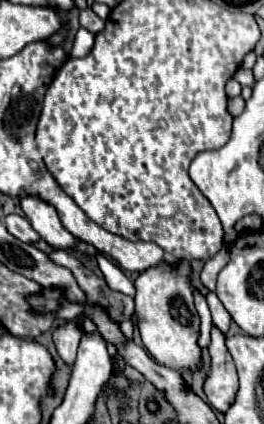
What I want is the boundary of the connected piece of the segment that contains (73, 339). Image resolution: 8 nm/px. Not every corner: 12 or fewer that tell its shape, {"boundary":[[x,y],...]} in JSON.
{"boundary":[[78,318],[54,330],[58,354],[70,366],[82,330]]}

